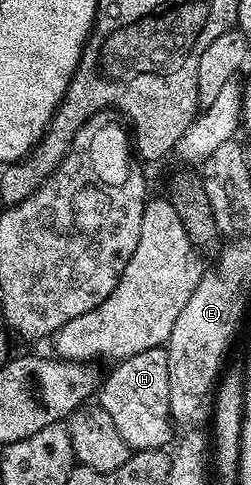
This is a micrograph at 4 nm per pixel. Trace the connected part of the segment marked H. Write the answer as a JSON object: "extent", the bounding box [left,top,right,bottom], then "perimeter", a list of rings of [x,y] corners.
{"extent":[96,347,170,450],"perimeter":[[[165,347],[149,348],[117,361],[110,373],[105,373],[96,393],[97,403],[108,410],[120,438],[131,450],[165,449],[170,440],[170,407],[168,406],[168,354]]]}

